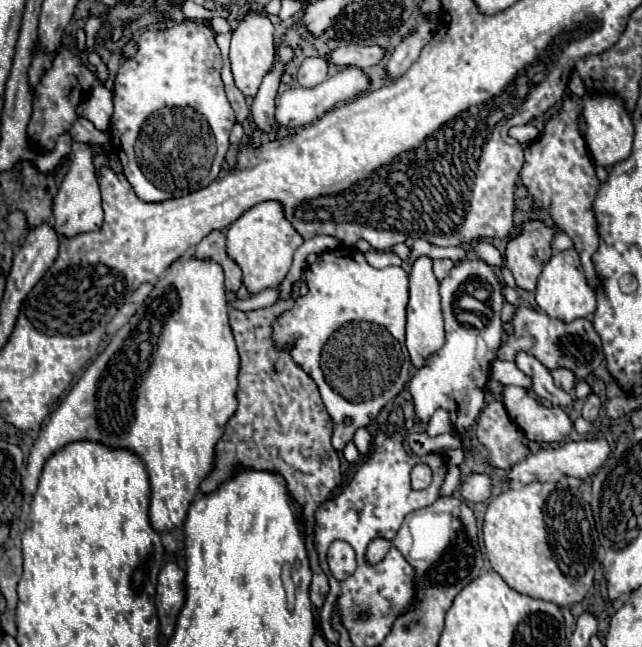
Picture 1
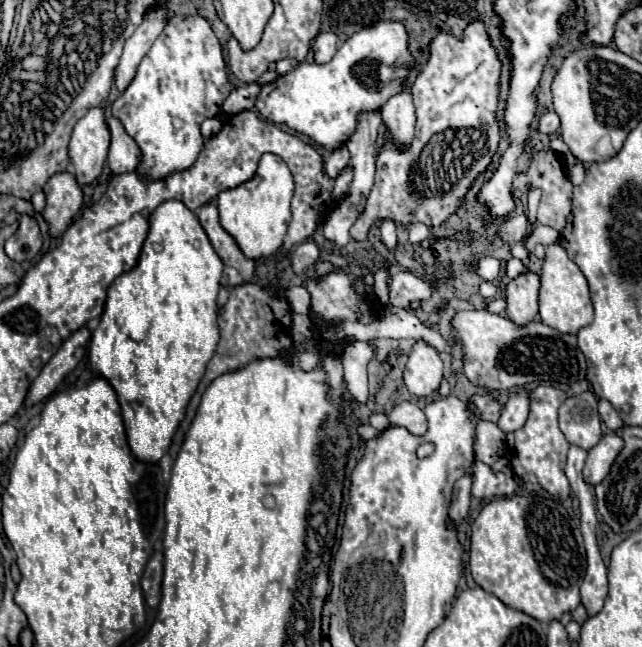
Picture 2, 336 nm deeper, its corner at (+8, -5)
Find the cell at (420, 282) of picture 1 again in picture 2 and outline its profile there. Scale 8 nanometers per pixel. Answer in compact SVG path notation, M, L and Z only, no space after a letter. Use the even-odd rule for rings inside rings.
M417 340L409 352L409 360L403 370L405 386L415 396L433 394L443 380L443 362L433 346L425 340Z

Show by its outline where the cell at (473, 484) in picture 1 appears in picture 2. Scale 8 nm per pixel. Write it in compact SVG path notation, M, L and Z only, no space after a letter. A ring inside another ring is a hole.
M475 460L473 464L473 488L471 494L475 498L495 498L495 496L511 496L519 488L517 480L513 476L507 476L503 472L493 472L487 464Z

